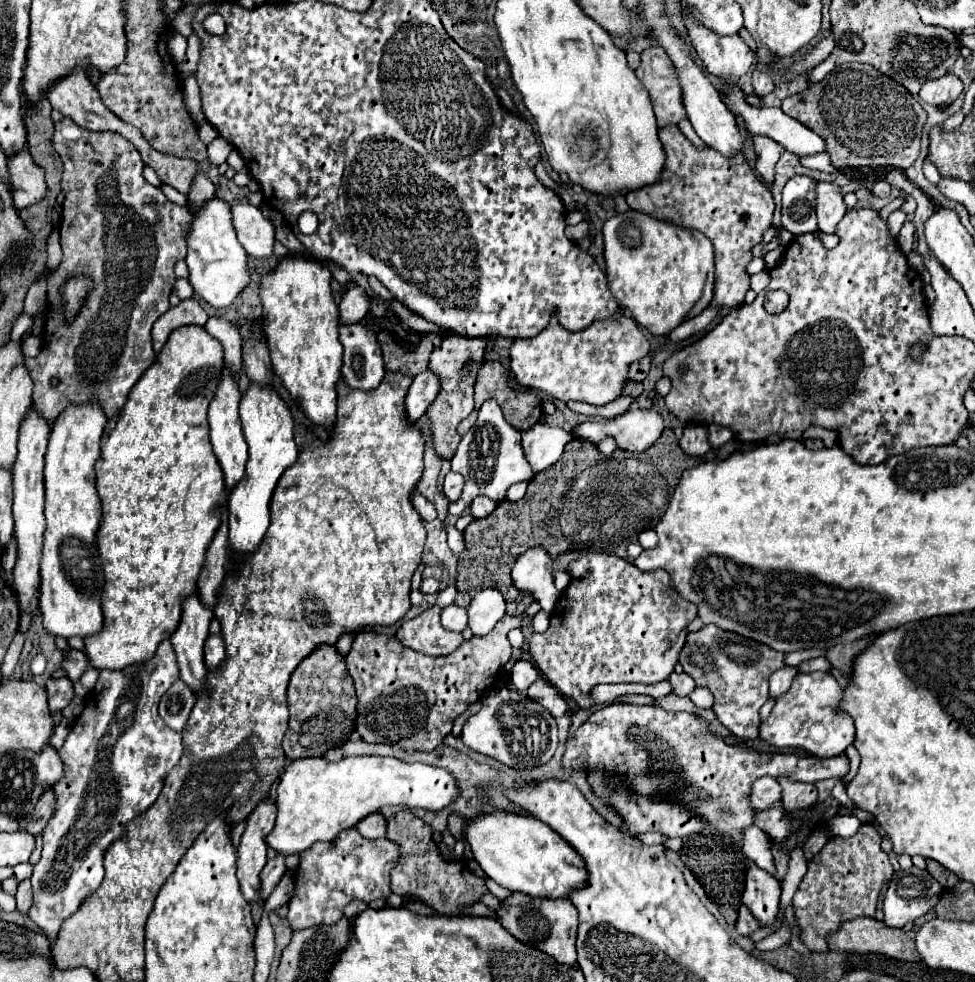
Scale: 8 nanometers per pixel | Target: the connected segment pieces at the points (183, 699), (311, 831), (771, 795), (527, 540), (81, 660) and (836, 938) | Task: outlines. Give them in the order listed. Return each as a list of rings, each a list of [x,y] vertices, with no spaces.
[[[177,680],[161,698],[159,716],[169,728],[173,728],[175,732],[181,732],[193,706],[195,706],[195,694],[189,690],[189,686]]]
[[[353,756],[341,758],[337,762],[325,762],[325,758],[301,758],[289,762],[285,772],[279,778],[277,786],[277,822],[273,832],[267,836],[267,844],[275,852],[295,854],[307,850],[313,842],[329,842],[341,830],[349,826],[357,826],[365,816],[379,812],[383,806],[401,804],[409,808],[425,808],[425,810],[445,810],[461,796],[461,788],[451,772],[437,766],[427,764],[409,764],[397,758],[381,758],[381,756]]]
[[[763,776],[753,784],[751,806],[757,810],[765,810],[771,808],[775,802],[781,802],[781,784],[771,776]]]
[[[665,428],[663,436],[643,454],[617,448],[613,456],[601,456],[597,446],[589,444],[589,440],[571,440],[557,464],[533,476],[525,498],[517,502],[503,500],[487,518],[473,520],[465,528],[465,552],[459,558],[455,578],[457,590],[473,596],[481,592],[481,588],[497,588],[505,596],[505,602],[527,602],[529,596],[519,592],[511,582],[511,568],[517,556],[535,546],[547,548],[551,556],[589,546],[597,552],[627,558],[627,546],[637,540],[639,532],[657,526],[683,470],[697,462],[699,458],[681,452],[669,428]]]
[[[71,649],[64,655],[63,668],[71,682],[79,682],[81,674],[89,668],[89,660],[83,651]]]
[[[931,910],[926,915],[918,918],[914,922],[914,927],[909,932],[905,932],[903,928],[887,928],[887,924],[875,920],[875,918],[857,918],[857,920],[849,920],[845,922],[837,934],[829,936],[829,948],[837,950],[837,952],[857,952],[857,954],[883,954],[887,958],[893,960],[901,960],[903,962],[919,962],[921,956],[915,948],[915,936],[917,930],[928,921],[936,918],[936,913]]]

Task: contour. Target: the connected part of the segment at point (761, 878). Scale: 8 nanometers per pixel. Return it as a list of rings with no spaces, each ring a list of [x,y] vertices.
[[[743,856],[745,862],[745,890],[743,890],[743,904],[751,910],[751,914],[759,920],[761,926],[771,924],[779,910],[779,896],[781,886],[777,880],[759,868],[755,862]]]

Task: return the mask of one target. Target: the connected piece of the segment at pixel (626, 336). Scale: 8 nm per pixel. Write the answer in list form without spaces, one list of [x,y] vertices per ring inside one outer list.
[[[611,316],[581,332],[569,332],[561,328],[557,320],[551,320],[541,334],[513,340],[509,352],[511,370],[519,384],[545,392],[557,400],[581,400],[601,406],[621,396],[623,382],[627,380],[627,366],[641,360],[649,348],[649,340],[633,318]]]

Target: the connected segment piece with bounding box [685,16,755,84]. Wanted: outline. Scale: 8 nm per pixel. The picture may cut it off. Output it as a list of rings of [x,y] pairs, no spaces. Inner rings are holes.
[[[685,16],[685,26],[709,74],[729,84],[737,84],[739,78],[747,76],[753,66],[755,54],[747,48],[739,34],[717,36],[715,32],[709,32],[701,24],[697,24],[693,16]]]

